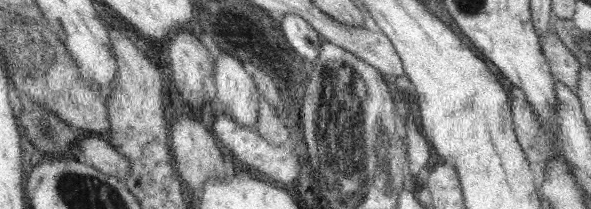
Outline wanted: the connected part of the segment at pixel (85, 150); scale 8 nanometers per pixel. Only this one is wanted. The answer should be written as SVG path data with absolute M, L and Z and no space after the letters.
M89 136L83 142L79 142L79 148L81 160L89 160L91 166L95 166L97 170L117 176L119 180L127 180L127 176L131 174L133 162L127 156L123 156L119 148L115 148L111 142L97 136Z

